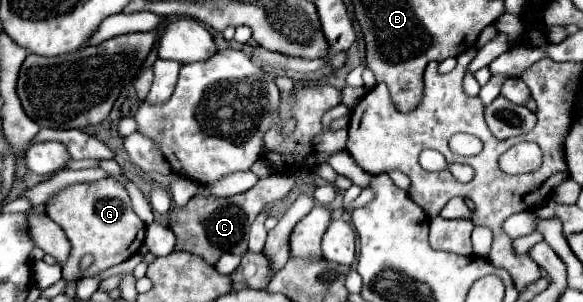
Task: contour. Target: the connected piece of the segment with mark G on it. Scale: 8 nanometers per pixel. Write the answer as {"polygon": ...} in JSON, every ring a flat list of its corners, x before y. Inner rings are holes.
{"polygon":[[113,178,65,186,63,190,55,192,49,198,47,210,49,210,49,218,63,228,67,240,71,242,71,254,63,262,63,276,67,278,95,274,99,270,121,264,133,254,137,254,139,248,143,246,145,224,135,216,127,190],[85,254,93,254,95,260,89,268,83,270,81,258]]}

